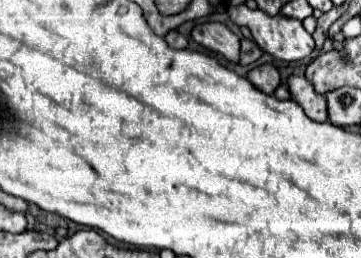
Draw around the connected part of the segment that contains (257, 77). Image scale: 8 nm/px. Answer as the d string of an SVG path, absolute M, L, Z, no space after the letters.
M264 64L264 66L258 66L254 70L250 70L246 74L246 78L258 88L262 90L264 94L272 94L276 90L276 86L280 84L280 74L278 70L272 66L272 64Z

